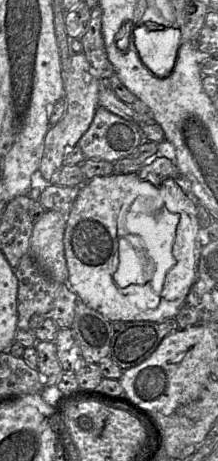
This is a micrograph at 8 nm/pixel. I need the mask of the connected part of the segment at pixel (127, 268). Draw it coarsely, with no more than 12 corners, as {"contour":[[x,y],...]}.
{"contour":[[125,237],[118,241],[120,288],[147,283],[141,261]]}

